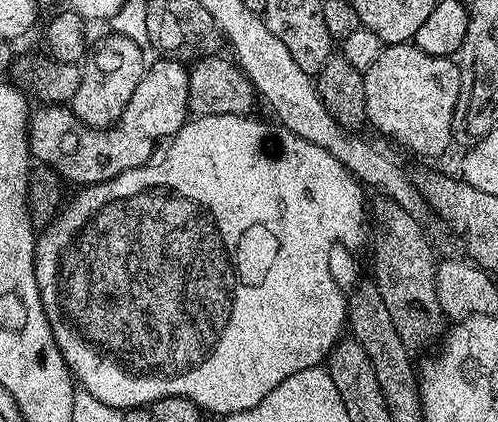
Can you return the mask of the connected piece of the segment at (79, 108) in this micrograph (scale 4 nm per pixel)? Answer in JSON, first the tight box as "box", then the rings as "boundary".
{"box":[72,32,148,129],"boundary":[[[111,32],[98,46],[89,50],[88,56],[81,62],[82,78],[80,87],[76,87],[76,95],[72,102],[74,114],[76,114],[90,129],[110,129],[124,115],[128,103],[132,99],[132,91],[136,91],[136,83],[145,75],[148,68],[147,58],[142,58],[144,49],[126,38],[122,34]]]}

